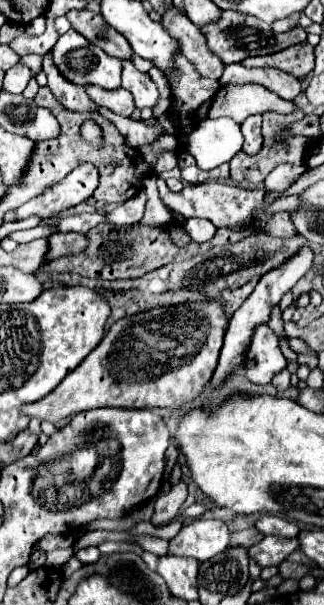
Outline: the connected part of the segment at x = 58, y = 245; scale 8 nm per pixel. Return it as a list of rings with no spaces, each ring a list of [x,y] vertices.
[[[51,234],[49,236],[49,254],[47,262],[67,256],[67,254],[81,254],[89,244],[89,238],[85,234]]]

